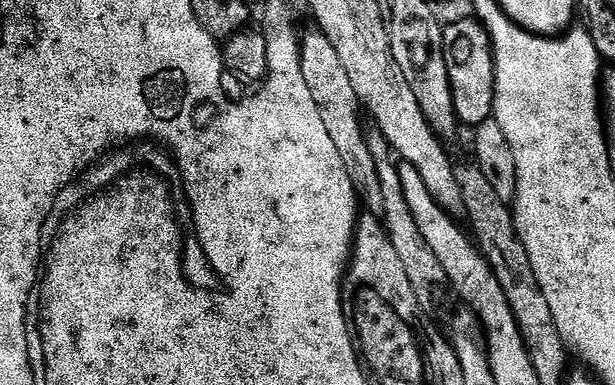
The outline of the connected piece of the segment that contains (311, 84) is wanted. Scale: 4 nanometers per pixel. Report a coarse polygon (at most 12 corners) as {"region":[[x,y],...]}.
{"region":[[300,37],[300,71],[358,200],[378,215],[380,177],[336,47]]}

